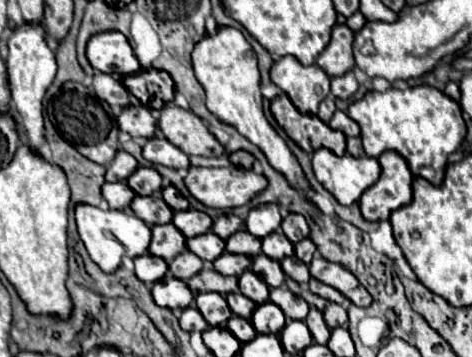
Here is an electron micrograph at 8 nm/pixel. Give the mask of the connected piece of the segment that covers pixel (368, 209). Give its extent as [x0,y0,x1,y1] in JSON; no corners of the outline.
[359,151,413,221]

